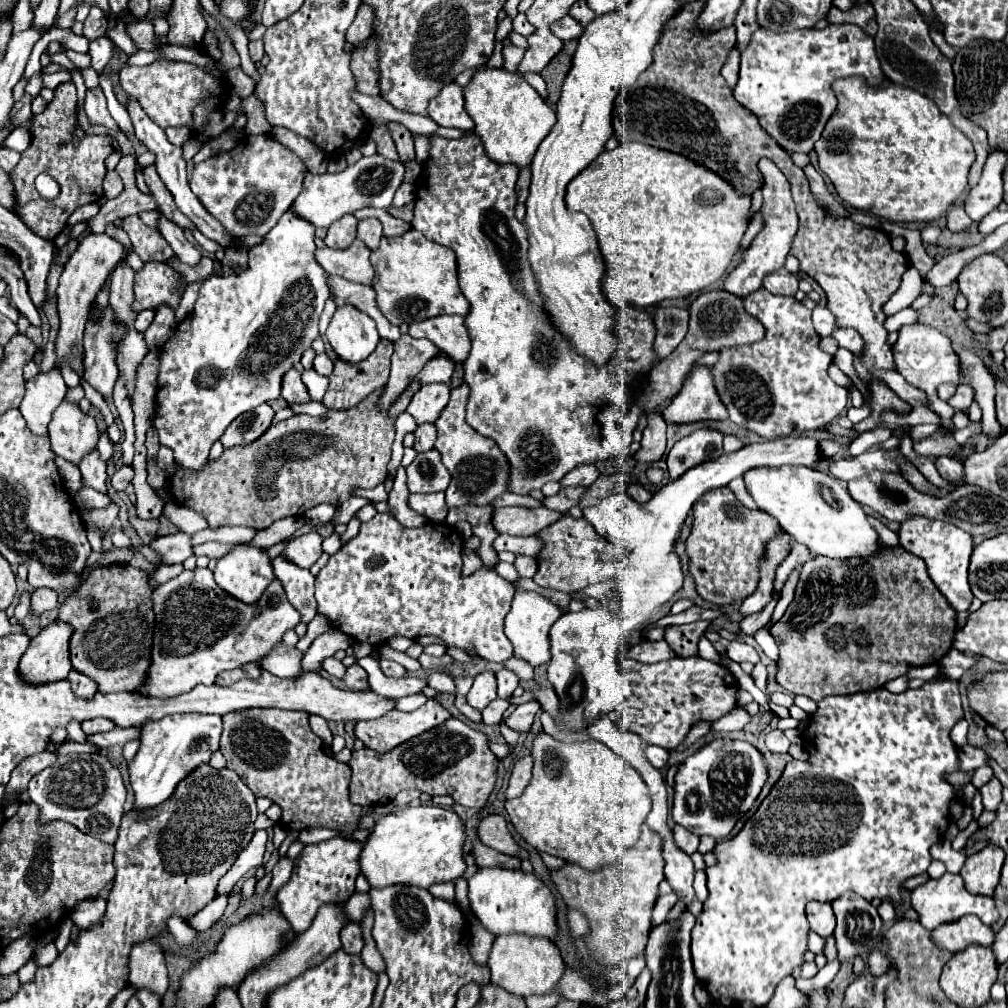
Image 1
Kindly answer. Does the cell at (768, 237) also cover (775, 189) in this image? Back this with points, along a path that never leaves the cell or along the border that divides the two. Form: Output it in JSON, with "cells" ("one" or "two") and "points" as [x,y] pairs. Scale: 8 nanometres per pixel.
{"cells":"one","points":[[772,213]]}

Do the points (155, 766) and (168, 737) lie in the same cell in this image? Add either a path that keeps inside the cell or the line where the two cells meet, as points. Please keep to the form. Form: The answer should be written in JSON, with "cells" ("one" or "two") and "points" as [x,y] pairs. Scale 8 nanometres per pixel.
{"cells":"one","points":[[165,752]]}

